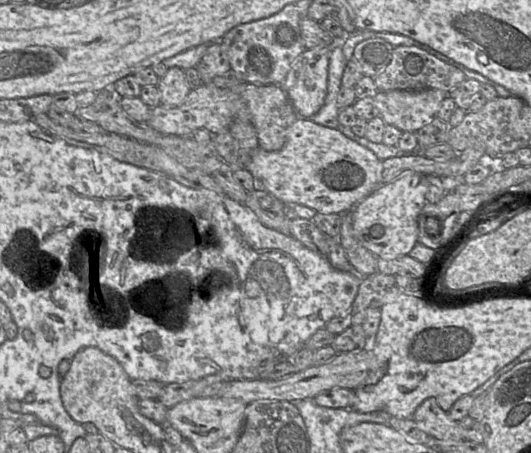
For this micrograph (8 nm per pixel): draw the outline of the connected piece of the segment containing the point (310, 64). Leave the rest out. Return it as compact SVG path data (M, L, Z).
M333 37L330 45L306 48L291 63L282 88L300 117L311 117L323 106L327 95L329 58L337 46L342 48L342 38Z

